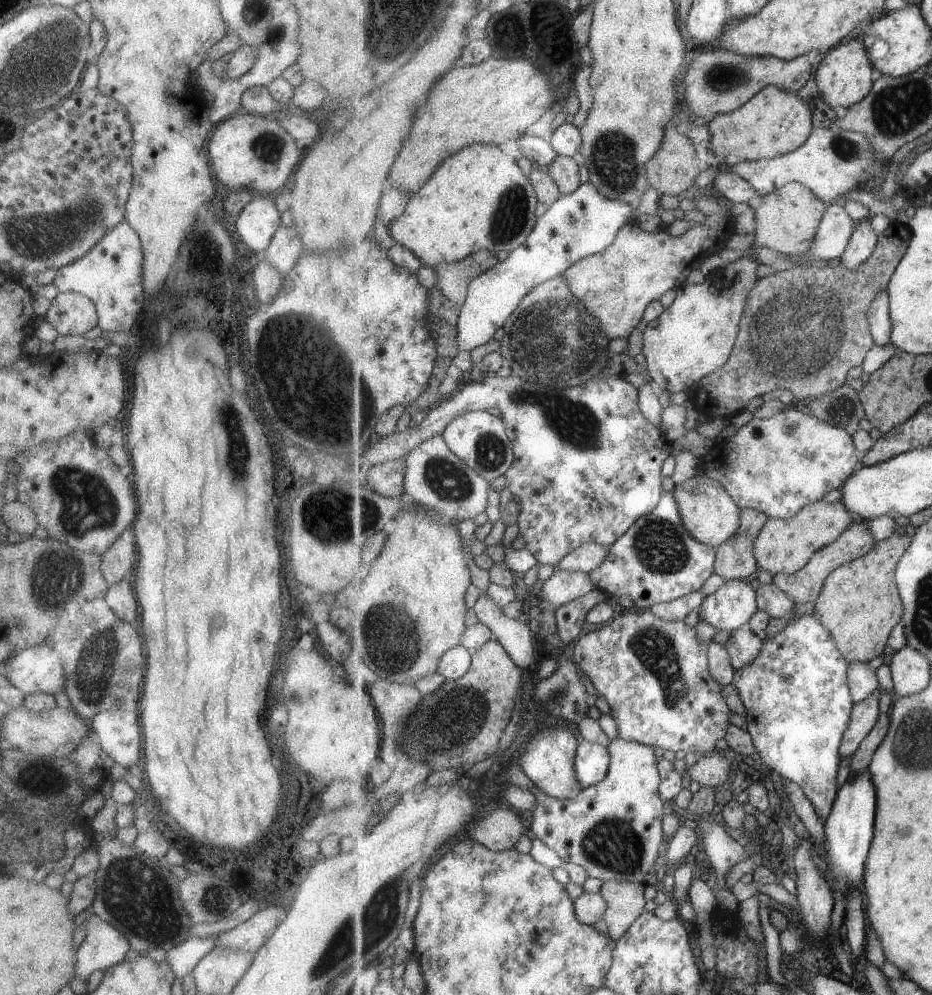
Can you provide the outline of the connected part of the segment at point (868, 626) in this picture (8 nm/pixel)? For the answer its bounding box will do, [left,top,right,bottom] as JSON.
[815,533,913,663]

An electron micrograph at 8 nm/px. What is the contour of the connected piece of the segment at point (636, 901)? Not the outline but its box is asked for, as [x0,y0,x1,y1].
[602,881,646,941]

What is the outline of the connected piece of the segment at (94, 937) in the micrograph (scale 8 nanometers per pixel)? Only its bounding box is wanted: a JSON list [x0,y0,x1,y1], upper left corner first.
[76,915,130,979]

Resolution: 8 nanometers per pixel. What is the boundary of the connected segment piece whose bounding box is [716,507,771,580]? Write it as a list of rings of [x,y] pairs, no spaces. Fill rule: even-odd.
[[[752,507],[742,509],[738,532],[718,547],[716,574],[726,580],[746,580],[760,571],[755,546],[757,538],[770,519],[761,510]]]

